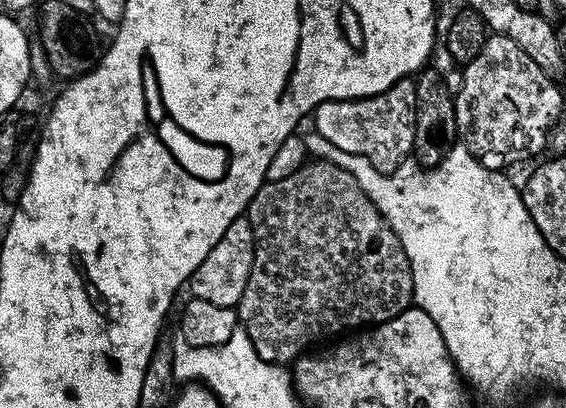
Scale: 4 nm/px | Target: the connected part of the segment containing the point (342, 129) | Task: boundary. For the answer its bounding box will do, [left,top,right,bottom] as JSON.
[311,79,416,173]

